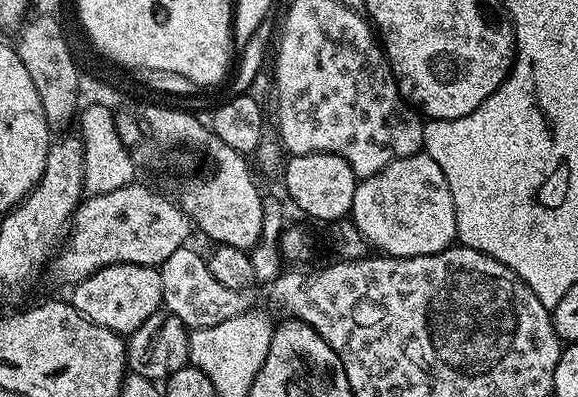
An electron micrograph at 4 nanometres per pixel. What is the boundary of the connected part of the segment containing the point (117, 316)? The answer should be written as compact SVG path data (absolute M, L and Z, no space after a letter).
M111 264L81 280L71 292L71 304L87 320L121 334L137 332L161 311L164 302L159 267L150 264Z

